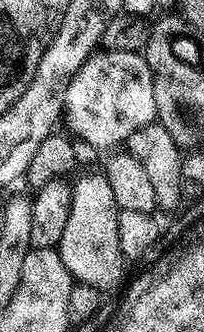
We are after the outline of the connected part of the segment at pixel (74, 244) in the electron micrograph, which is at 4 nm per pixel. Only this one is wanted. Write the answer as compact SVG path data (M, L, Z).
M106 174L83 175L79 180L74 180L69 217L65 221L65 233L61 233L57 250L72 280L90 287L96 293L111 291L119 286L122 288L125 283L125 260L121 253L121 241L117 237L119 212Z

